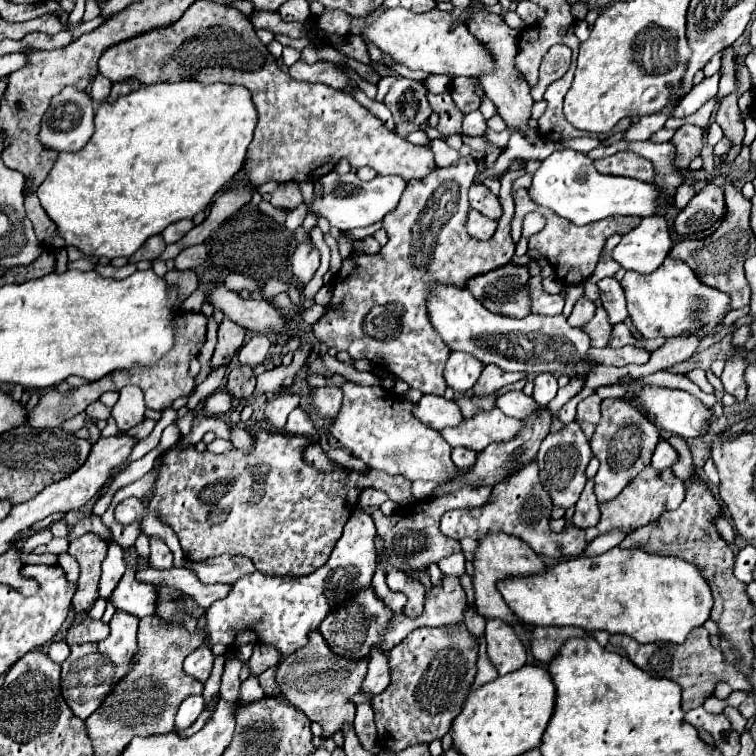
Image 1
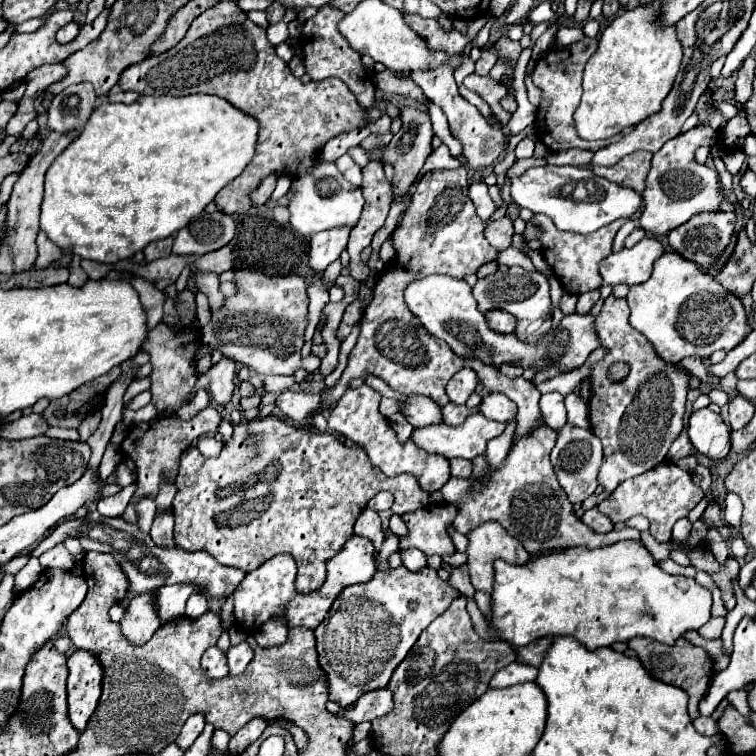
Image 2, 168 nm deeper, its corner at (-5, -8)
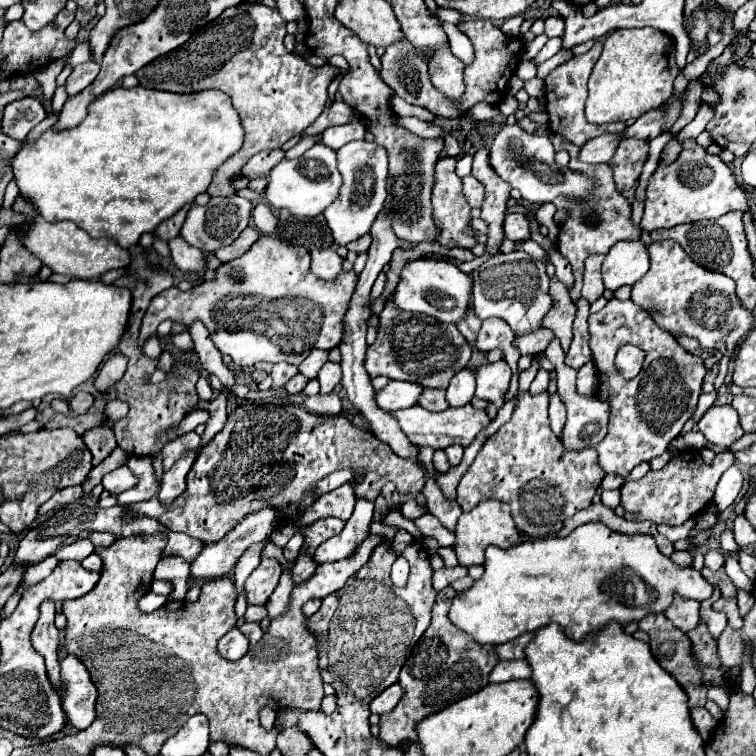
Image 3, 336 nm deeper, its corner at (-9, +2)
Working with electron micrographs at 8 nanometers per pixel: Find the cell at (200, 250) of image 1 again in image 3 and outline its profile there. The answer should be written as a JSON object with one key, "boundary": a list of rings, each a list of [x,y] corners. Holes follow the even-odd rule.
{"boundary":[[[248,227],[248,229],[244,229],[244,233],[242,233],[230,247],[218,249],[218,251],[216,251],[216,257],[218,257],[222,263],[226,263],[226,261],[230,261],[230,259],[236,259],[236,257],[240,257],[242,253],[246,253],[258,237],[260,237],[258,231],[252,229],[252,227]]]}

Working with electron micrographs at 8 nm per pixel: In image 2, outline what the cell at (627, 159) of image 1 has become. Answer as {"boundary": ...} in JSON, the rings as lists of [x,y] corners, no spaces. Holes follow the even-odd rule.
{"boundary":[[[636,151],[636,153],[620,159],[620,163],[616,163],[616,165],[594,167],[592,171],[598,177],[606,177],[608,181],[614,181],[618,185],[624,185],[624,187],[630,187],[630,189],[642,193],[646,187],[644,181],[650,171],[650,161],[652,161],[652,153]]]}

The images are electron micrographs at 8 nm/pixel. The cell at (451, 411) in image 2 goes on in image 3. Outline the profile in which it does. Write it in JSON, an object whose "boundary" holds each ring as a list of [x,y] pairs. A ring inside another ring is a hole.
{"boundary":[[[424,389],[422,393],[424,393],[424,395],[418,399],[418,405],[420,405],[420,407],[430,409],[430,411],[444,411],[444,409],[448,407],[446,397],[444,397],[444,391],[438,391],[438,389]]]}

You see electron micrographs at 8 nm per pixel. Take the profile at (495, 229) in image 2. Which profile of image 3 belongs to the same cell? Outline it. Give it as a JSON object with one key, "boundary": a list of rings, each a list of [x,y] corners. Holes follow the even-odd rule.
{"boundary":[[[506,215],[504,221],[504,233],[512,241],[526,241],[530,239],[530,221],[526,215]]]}

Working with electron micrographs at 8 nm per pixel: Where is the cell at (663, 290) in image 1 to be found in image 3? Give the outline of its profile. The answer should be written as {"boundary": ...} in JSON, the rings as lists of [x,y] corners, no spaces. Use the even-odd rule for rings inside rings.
{"boundary":[[[676,241],[650,243],[648,255],[650,255],[650,269],[640,281],[636,281],[632,285],[632,301],[638,303],[644,311],[648,311],[652,315],[652,319],[656,321],[656,325],[670,331],[672,335],[684,333],[688,337],[696,337],[700,341],[702,349],[712,349],[716,341],[724,339],[726,347],[730,351],[734,351],[736,345],[740,343],[740,339],[752,329],[752,323],[754,323],[752,311],[742,309],[742,305],[734,293],[734,281],[722,273],[712,273],[712,271],[696,265]]]}

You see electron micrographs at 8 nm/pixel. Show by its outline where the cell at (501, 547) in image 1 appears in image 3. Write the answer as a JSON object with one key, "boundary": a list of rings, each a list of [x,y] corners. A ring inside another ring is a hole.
{"boundary":[[[486,499],[480,501],[472,511],[462,513],[458,523],[456,523],[456,541],[454,541],[454,551],[458,557],[458,563],[464,567],[470,565],[482,565],[484,561],[484,549],[488,545],[498,545],[498,547],[512,547],[520,541],[520,533],[510,517],[510,505],[496,501],[496,499]]]}

